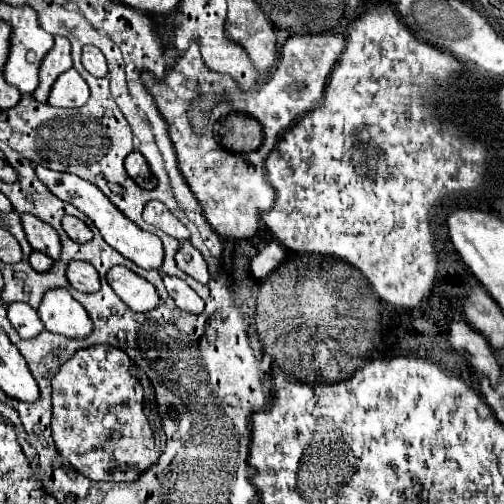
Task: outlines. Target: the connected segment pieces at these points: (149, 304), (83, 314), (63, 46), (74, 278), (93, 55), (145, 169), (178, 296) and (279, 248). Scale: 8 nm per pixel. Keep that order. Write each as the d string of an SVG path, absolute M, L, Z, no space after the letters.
M113 267L107 273L107 283L119 295L119 299L135 313L147 313L159 305L159 295L155 287L127 267Z
M67 291L45 293L43 303L39 305L39 317L47 331L65 335L69 339L81 339L93 331L91 317Z
M55 37L55 45L53 49L45 55L43 63L41 63L41 69L39 69L39 87L35 89L33 97L39 101L39 103L45 103L47 97L49 97L49 91L55 83L55 79L65 73L67 69L71 69L71 45L65 37Z
M71 261L67 267L67 279L71 287L81 293L95 293L101 287L95 267L85 261Z
M85 45L83 53L81 53L81 63L83 63L83 67L91 75L95 75L95 77L107 77L107 63L105 63L103 53L97 47Z
M133 151L125 159L125 169L129 177L143 189L153 189L157 185L157 177L151 173L145 157L139 151Z
M167 275L163 277L163 281L165 281L165 287L167 287L169 295L173 297L175 305L181 311L189 311L189 313L201 313L203 311L203 307L205 307L203 299L185 281L181 281L177 277L167 277Z
M271 241L263 247L259 255L253 257L251 261L251 273L255 279L265 279L283 259L285 259L285 247L279 241Z

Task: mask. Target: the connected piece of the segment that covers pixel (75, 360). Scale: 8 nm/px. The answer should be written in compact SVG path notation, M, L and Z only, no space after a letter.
M97 345L79 349L53 377L55 447L93 481L135 481L159 459L151 427L143 421L143 389L129 373L129 365L131 359L119 347Z

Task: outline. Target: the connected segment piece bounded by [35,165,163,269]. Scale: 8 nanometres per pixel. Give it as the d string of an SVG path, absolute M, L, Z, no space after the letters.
M37 165L35 167L37 171L37 177L49 187L49 191L53 195L57 195L61 201L65 203L71 203L73 207L77 207L79 211L83 211L93 223L95 227L101 231L101 237L115 249L119 251L123 257L131 259L135 265L139 265L141 269L159 269L161 263L163 263L163 245L161 245L161 239L149 231L143 231L141 227L137 227L135 223L131 223L131 219L127 219L109 199L107 195L103 195L93 183L89 181L83 181L81 177L77 175L71 175L71 173L57 173L57 171L51 171L43 165Z

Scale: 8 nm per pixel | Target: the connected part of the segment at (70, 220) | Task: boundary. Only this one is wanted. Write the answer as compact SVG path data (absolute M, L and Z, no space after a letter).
M65 217L65 219L63 219L63 229L65 229L65 233L67 233L75 243L87 243L87 241L93 239L91 229L89 229L83 221L79 221L77 217Z

